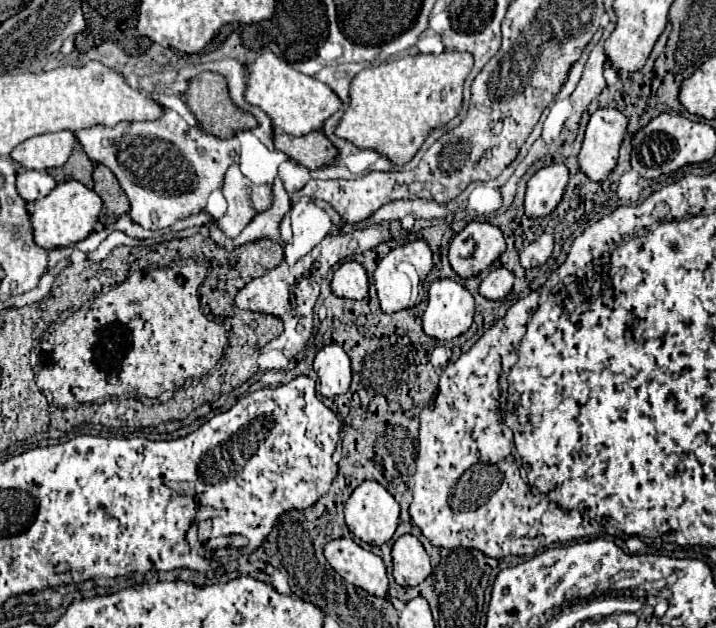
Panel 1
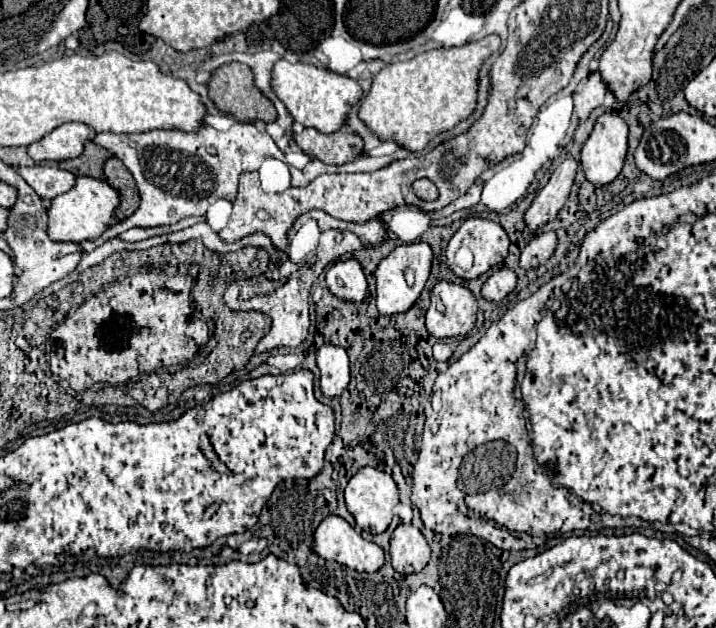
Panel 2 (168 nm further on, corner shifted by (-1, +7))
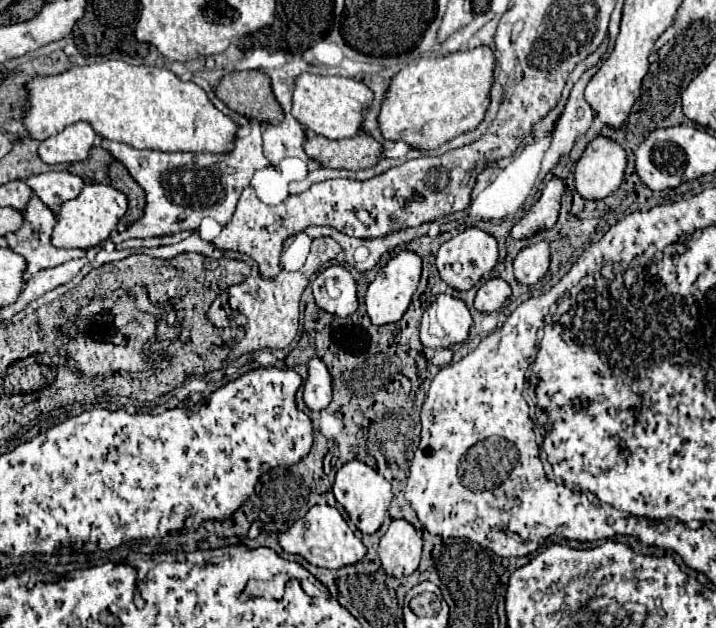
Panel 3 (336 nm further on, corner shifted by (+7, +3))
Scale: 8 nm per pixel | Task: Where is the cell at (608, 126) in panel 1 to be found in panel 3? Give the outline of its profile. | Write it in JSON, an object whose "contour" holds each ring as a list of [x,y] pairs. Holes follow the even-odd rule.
{"contour":[[[603,135],[593,139],[575,165],[575,189],[583,199],[605,199],[625,179],[627,155],[623,147]]]}

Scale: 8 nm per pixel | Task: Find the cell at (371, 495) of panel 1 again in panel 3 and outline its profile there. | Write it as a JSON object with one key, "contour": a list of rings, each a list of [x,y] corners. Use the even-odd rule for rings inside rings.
{"contour":[[[349,461],[337,471],[333,493],[335,493],[335,499],[345,507],[345,511],[347,511],[349,519],[353,521],[353,525],[363,535],[375,533],[381,527],[381,523],[387,515],[391,497],[393,497],[389,481],[383,475],[379,475],[375,469],[371,469],[369,465],[365,465],[361,461]]]}

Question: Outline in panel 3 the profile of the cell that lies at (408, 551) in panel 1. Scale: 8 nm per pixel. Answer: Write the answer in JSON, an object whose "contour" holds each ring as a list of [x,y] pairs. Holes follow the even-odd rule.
{"contour":[[[393,519],[379,543],[379,559],[383,571],[393,575],[393,569],[399,567],[403,575],[411,575],[419,567],[421,547],[423,541],[415,527],[405,519]]]}

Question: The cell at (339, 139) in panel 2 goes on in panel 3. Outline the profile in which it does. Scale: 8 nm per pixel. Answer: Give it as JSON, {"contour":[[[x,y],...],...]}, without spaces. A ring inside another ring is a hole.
{"contour":[[[357,135],[353,139],[331,141],[327,137],[309,137],[305,141],[305,153],[331,169],[367,169],[375,167],[381,159],[381,143],[371,135]]]}

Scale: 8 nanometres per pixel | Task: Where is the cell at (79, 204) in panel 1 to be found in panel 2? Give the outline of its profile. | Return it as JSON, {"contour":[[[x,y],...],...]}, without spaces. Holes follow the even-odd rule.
{"contour":[[[77,177],[75,185],[67,193],[51,199],[51,205],[47,209],[47,235],[51,237],[51,241],[93,241],[109,227],[111,215],[117,209],[117,205],[119,195],[111,185],[107,185],[105,181],[97,181],[93,177]]]}

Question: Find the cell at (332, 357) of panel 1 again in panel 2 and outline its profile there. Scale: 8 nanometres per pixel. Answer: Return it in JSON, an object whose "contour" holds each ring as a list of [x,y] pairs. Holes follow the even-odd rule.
{"contour":[[[323,345],[317,349],[317,365],[321,371],[321,391],[325,397],[339,397],[349,385],[349,357],[343,347]]]}

